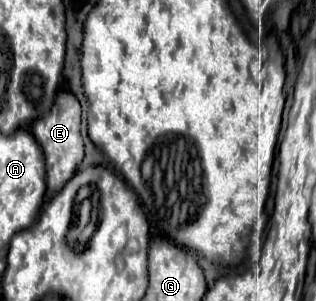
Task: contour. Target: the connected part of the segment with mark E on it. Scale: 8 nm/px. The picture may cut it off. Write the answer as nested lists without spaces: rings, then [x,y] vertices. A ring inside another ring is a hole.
[[[60,92],[56,96],[56,102],[52,106],[52,110],[34,122],[32,134],[36,138],[36,142],[40,144],[44,158],[46,158],[46,184],[48,184],[48,192],[56,194],[64,188],[64,184],[76,174],[82,158],[84,158],[84,142],[82,142],[82,134],[80,134],[80,104],[76,100],[74,94],[70,92]]]

